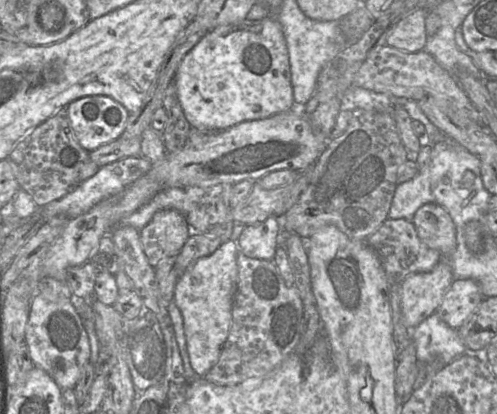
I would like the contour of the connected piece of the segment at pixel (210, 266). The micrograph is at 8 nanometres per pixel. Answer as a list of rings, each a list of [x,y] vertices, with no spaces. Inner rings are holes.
[[[223,241],[210,255],[194,261],[178,278],[174,290],[174,302],[181,311],[190,363],[197,376],[204,376],[218,361],[232,323],[232,304],[237,287],[237,243]]]

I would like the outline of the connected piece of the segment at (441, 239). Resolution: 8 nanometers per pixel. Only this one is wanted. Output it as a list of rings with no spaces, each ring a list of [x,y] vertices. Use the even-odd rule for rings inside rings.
[[[427,203],[422,205],[412,220],[418,237],[429,248],[437,250],[444,259],[448,259],[457,246],[456,227],[449,213],[439,204]]]

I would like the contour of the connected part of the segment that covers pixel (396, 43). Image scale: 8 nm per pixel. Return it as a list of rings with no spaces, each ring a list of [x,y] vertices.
[[[417,9],[401,19],[386,39],[386,45],[415,53],[424,51],[427,41],[425,18],[429,9]]]

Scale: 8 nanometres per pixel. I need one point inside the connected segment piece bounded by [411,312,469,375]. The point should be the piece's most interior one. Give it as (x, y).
(437, 344)

